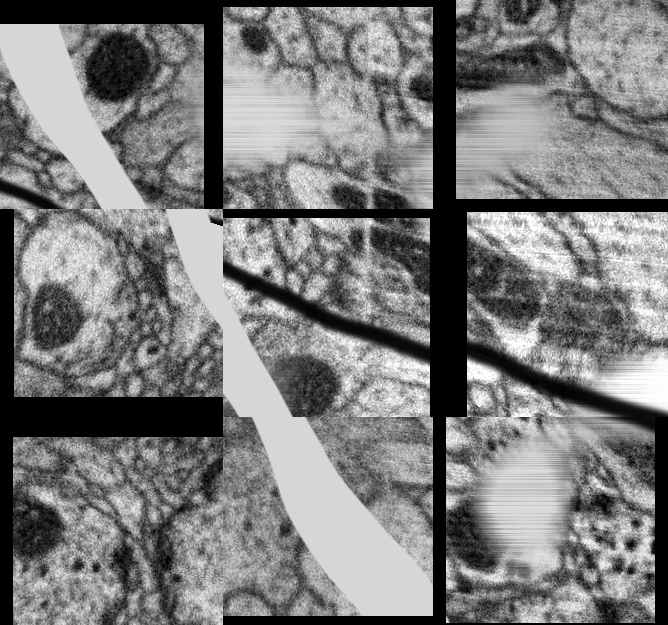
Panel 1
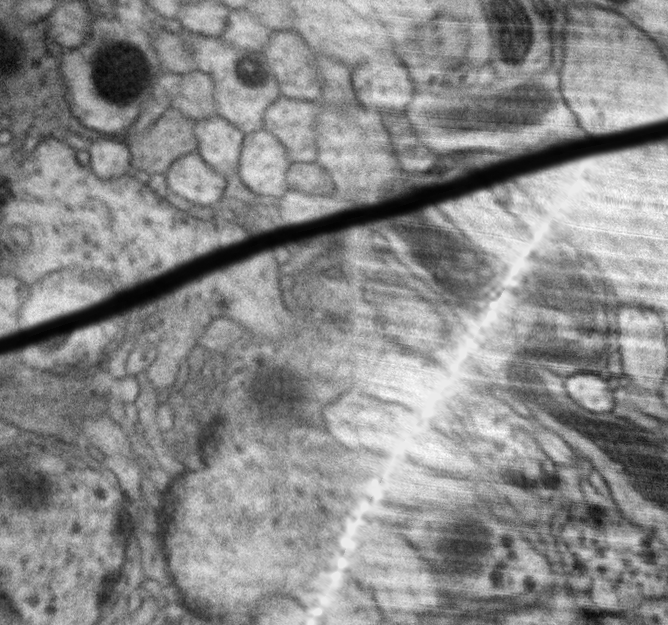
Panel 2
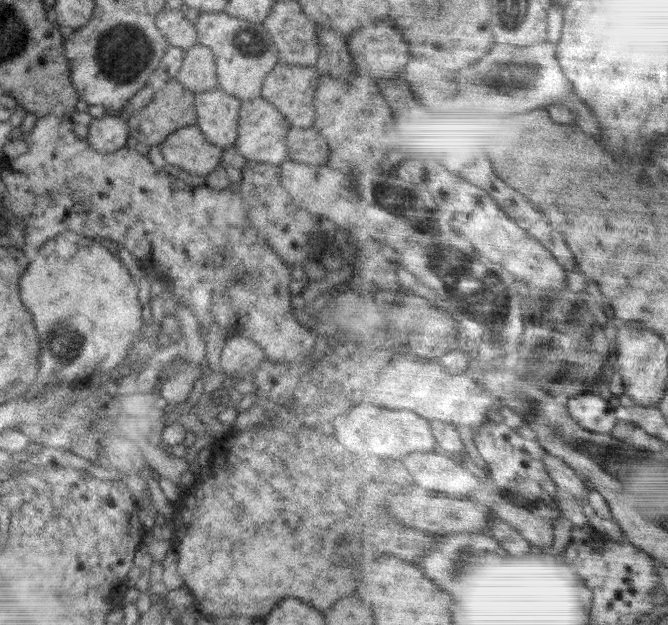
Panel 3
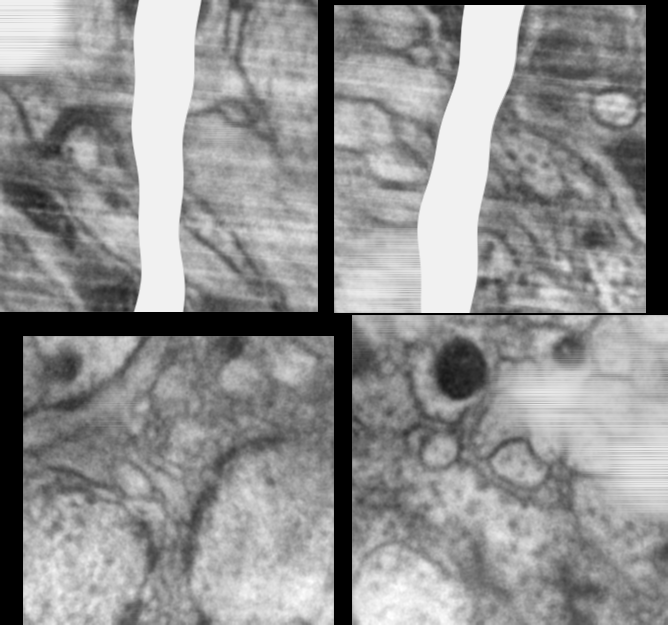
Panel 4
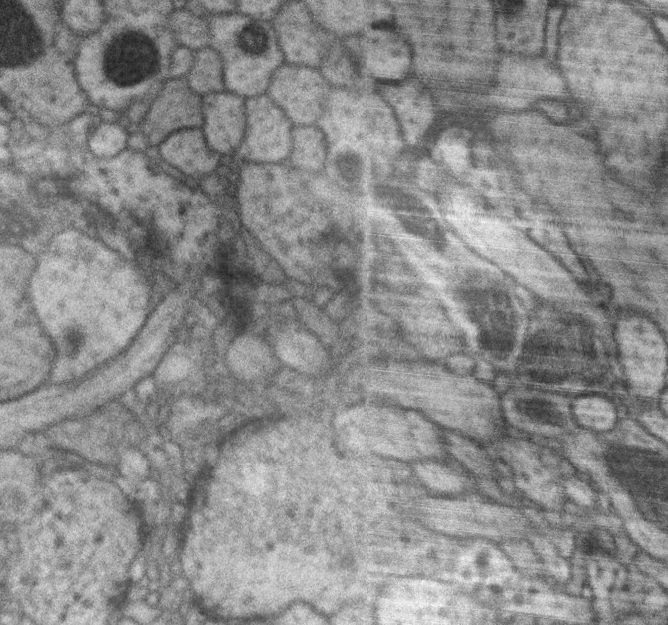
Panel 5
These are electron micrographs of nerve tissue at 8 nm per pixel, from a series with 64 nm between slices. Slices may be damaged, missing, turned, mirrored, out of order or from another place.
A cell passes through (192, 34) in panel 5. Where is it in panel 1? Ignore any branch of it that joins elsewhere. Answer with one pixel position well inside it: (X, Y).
(173, 47)

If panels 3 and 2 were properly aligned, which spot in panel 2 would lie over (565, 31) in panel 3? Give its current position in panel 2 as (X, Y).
(568, 61)

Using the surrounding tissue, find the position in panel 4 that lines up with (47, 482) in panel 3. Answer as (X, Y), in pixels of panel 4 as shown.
(54, 503)

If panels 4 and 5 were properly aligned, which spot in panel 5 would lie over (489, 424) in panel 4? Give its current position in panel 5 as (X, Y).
(159, 112)

